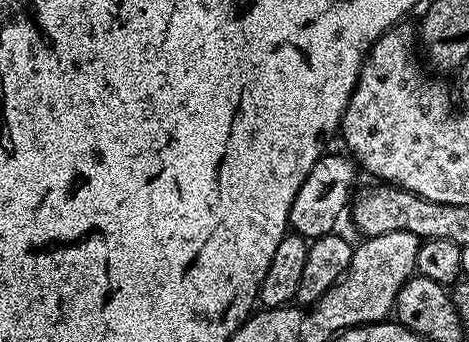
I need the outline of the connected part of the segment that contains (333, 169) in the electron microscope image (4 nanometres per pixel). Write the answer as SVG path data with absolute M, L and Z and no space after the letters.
M324 152L317 160L317 164L309 168L309 176L305 176L301 188L297 188L297 196L293 196L287 224L302 238L314 240L332 233L337 227L335 225L338 224L339 217L342 214L344 217L352 201L353 191L356 189L355 170L357 171L357 166L346 153L343 154Z

